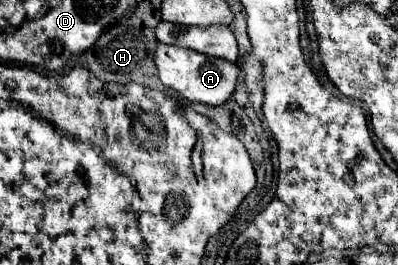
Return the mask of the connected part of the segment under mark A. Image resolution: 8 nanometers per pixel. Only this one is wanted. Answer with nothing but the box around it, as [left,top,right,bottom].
[155,45,239,107]

